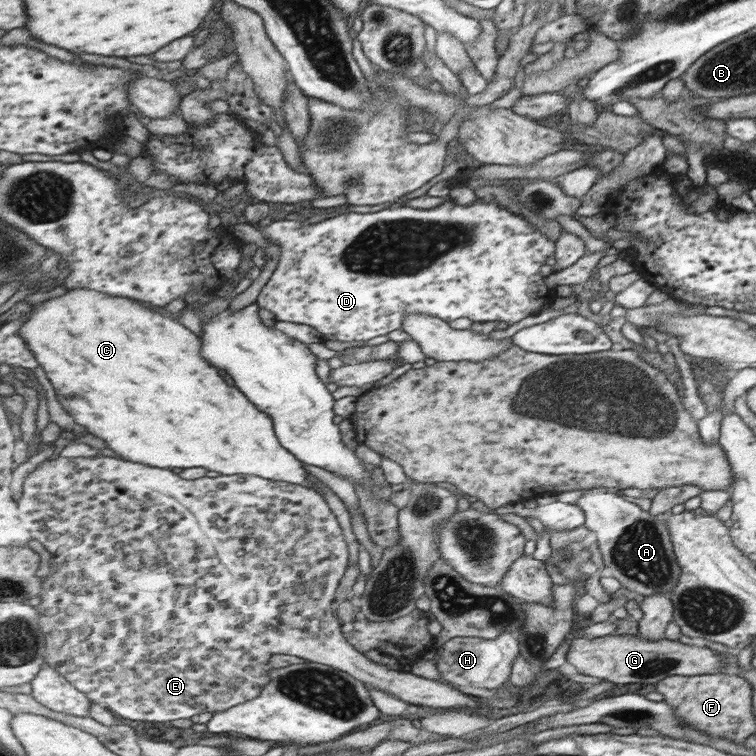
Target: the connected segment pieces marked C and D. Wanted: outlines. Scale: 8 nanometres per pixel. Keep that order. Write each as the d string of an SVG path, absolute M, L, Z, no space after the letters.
M78 288L68 289L60 298L33 308L34 314L22 326L21 335L36 353L57 391L58 400L76 423L107 442L108 452L112 450L132 462L163 469L202 467L222 475L261 476L317 490L308 481L304 462L279 439L272 416L260 410L243 390L230 386L218 367L206 362L201 337L184 324L148 307L132 298Z
M447 198L439 206L432 209L414 209L406 206L395 206L382 209L377 212L369 213L344 213L334 218L325 219L319 223L309 224L306 221L286 220L272 222L272 224L264 229L259 228L266 238L280 245L280 261L273 276L262 290L258 302L262 309L270 310L277 318L277 321L296 322L298 324L306 324L320 331L324 338L330 340L339 340L340 342L360 342L360 340L368 341L376 336L388 335L388 332L402 328L404 318L408 314L428 314L440 318L445 322L452 322L459 318L468 318L474 322L494 322L502 321L509 325L514 325L522 319L539 313L542 306L553 303L553 297L549 300L536 300L543 298L540 295L540 286L546 288L544 284L532 284L532 282L540 282L544 276L540 274L540 268L544 266L546 258L554 254L554 241L545 235L534 223L531 223L522 215L516 215L508 211L504 206L497 202L482 202L477 199L468 205L460 205L453 203Z

